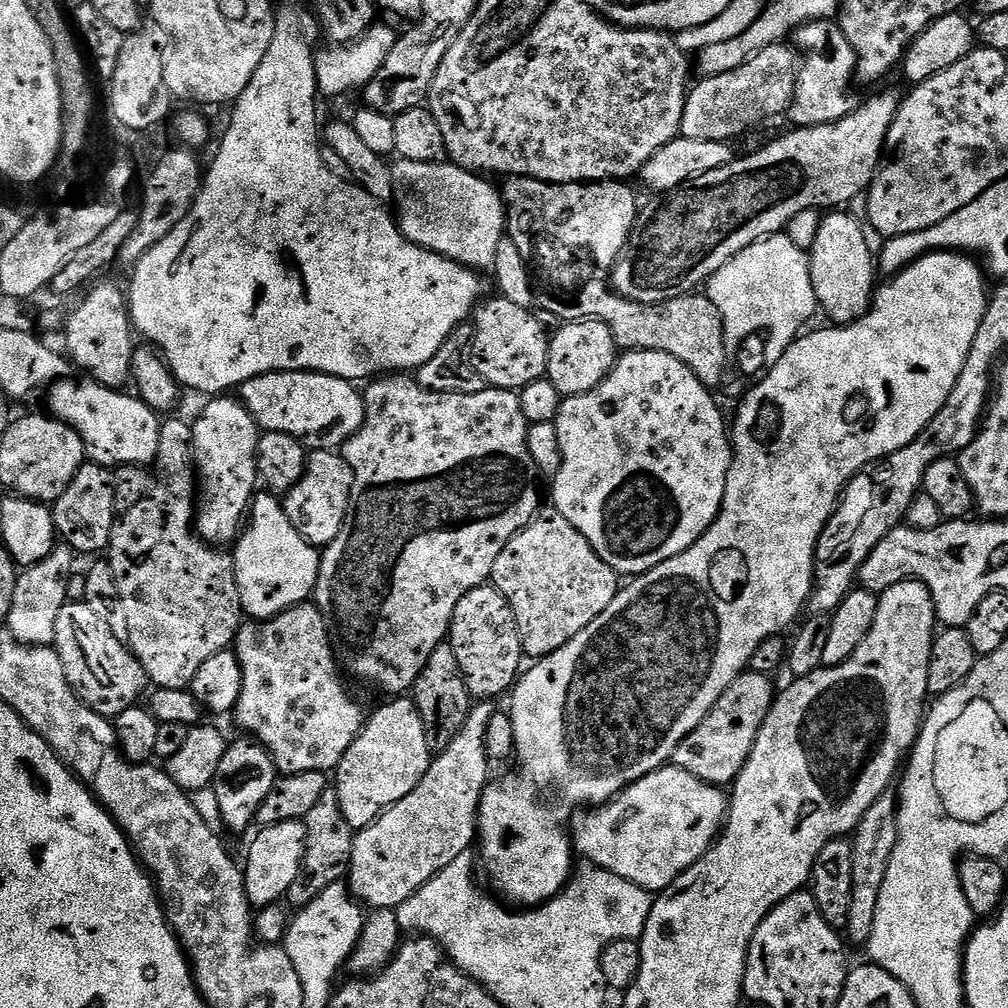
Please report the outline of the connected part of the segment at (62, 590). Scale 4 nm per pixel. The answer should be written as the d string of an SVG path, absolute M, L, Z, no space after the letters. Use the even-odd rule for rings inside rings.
M60 542L50 554L46 554L46 558L42 558L42 562L31 564L17 575L14 598L10 604L6 625L8 633L16 639L16 643L31 648L47 648L55 645L58 614L61 613L62 606L70 603L67 586L74 573L72 563L75 560L78 560L77 553L67 544Z

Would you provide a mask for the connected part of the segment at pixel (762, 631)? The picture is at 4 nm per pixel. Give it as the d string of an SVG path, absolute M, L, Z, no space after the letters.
M931 252L891 277L885 288L877 287L872 298L872 307L861 320L843 326L827 326L828 328L820 328L817 332L808 330L797 336L777 355L781 355L777 360L775 357L774 363L764 375L753 383L756 385L745 394L744 401L736 412L736 421L731 421L732 468L726 478L726 494L720 513L706 530L706 534L702 534L702 538L698 538L698 542L694 542L694 546L690 546L682 554L654 566L643 576L629 579L621 587L614 602L610 602L610 606L606 606L606 610L602 610L602 614L598 614L598 618L594 618L594 622L590 622L590 626L586 626L582 634L574 634L574 638L570 638L566 646L554 650L554 654L537 659L533 663L536 665L519 677L510 694L510 715L514 722L516 739L514 756L517 761L520 759L520 773L501 784L489 783L480 800L478 821L478 844L479 847L484 847L483 863L484 860L488 863L492 884L497 888L495 891L509 905L523 906L531 910L559 896L574 871L574 845L570 835L570 821L573 817L589 806L607 804L629 784L665 767L671 761L674 750L678 750L678 742L682 742L682 738L686 738L699 726L702 718L710 714L714 702L722 698L730 682L734 682L734 678L744 673L746 668L742 662L748 661L754 650L758 650L758 646L766 642L766 638L781 635L785 631L783 628L790 627L792 623L795 625L801 619L800 611L807 609L812 599L816 543L822 530L828 525L832 513L836 511L848 483L867 464L875 464L876 461L894 454L894 450L910 446L910 442L914 442L914 438L918 438L918 434L926 430L934 414L942 410L946 398L950 398L950 390L954 390L958 374L962 374L962 366L966 366L966 354L970 354L970 346L974 346L974 334L978 334L978 326L982 326L982 318L988 309L990 292L989 289L984 289L985 273L982 268L980 273L979 266L981 268L971 255L963 252Z

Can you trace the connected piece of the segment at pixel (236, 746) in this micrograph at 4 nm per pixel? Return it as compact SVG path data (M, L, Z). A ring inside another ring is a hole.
M240 738L244 740L232 740L228 749L222 754L222 762L218 762L218 774L210 787L218 796L218 805L221 811L223 827L232 832L244 832L248 827L256 824L256 815L266 799L266 794L274 790L278 779L276 763L272 760L272 753L263 744L252 738Z

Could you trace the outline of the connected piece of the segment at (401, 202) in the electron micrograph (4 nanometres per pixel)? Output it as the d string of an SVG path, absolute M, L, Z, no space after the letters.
M397 159L395 163L391 165L392 195L394 205L396 204L394 212L404 237L426 250L437 252L440 256L450 258L459 264L465 264L467 268L491 269L495 262L498 244L506 236L506 205L501 189L495 188L491 184L493 183L491 179L474 172L467 172L465 168L459 168L457 164L451 162L435 164Z

